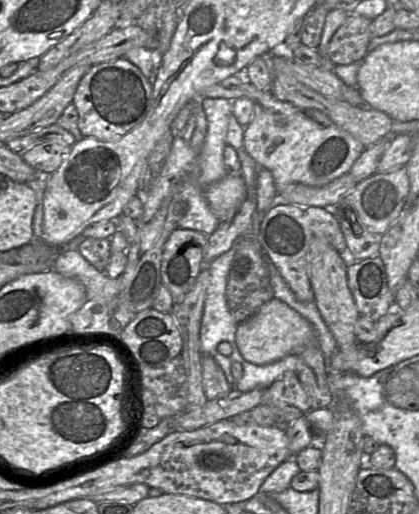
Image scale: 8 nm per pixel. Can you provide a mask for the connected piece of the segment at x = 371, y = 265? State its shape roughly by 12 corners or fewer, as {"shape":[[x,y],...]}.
{"shape":[[379,255],[347,266],[360,315],[395,307]]}

